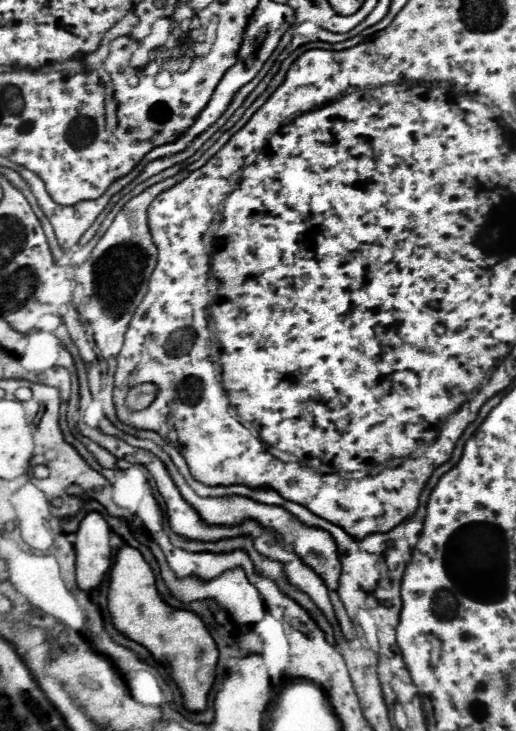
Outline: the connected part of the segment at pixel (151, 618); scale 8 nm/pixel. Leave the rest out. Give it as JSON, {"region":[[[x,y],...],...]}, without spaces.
{"region":[[[122,546],[110,570],[108,610],[112,624],[126,638],[144,646],[152,656],[162,656],[160,662],[170,668],[170,676],[182,692],[184,708],[190,712],[204,712],[208,706],[208,692],[216,678],[218,648],[206,630],[204,622],[190,610],[174,610],[162,602],[156,592],[154,572],[142,554],[132,546]]]}

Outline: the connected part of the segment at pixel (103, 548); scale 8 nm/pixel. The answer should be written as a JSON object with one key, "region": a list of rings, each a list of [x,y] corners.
{"region":[[[90,512],[76,532],[76,580],[78,588],[98,590],[106,572],[110,570],[110,528],[106,520]]]}

